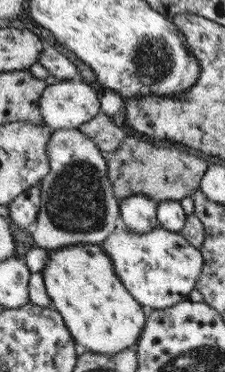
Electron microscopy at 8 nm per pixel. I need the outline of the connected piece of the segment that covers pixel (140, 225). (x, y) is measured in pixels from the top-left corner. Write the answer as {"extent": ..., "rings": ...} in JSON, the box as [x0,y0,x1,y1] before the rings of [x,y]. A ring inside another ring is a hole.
{"extent":[118,192,159,233],"rings":[[[133,192],[118,200],[120,218],[131,233],[148,233],[150,229],[159,226],[155,216],[156,207],[155,200],[140,192]]]}

